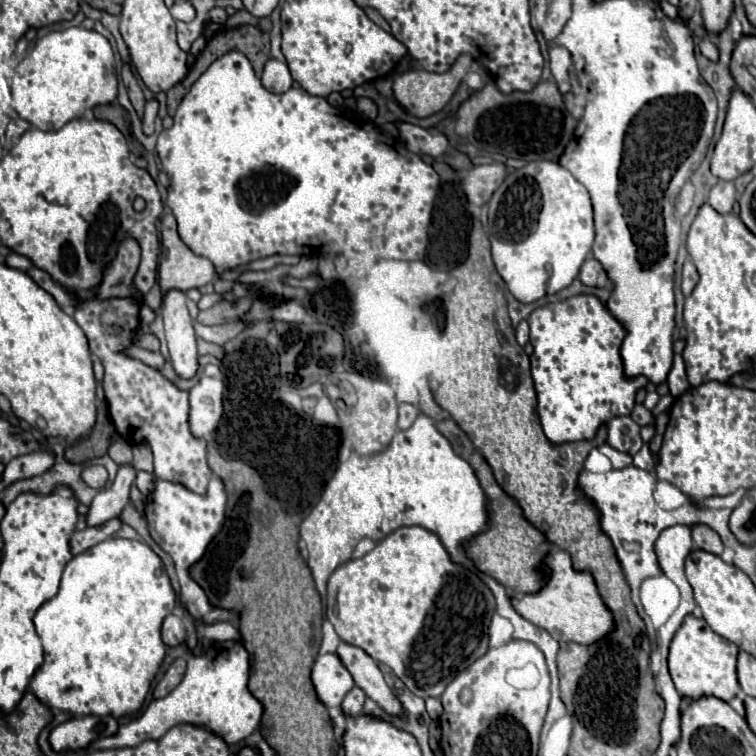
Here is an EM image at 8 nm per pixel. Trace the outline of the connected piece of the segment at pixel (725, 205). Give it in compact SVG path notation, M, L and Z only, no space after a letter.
M718 180L718 184L710 190L708 204L710 204L718 214L730 214L732 204L736 202L736 198L738 198L738 194L736 194L734 184L732 184L732 182Z

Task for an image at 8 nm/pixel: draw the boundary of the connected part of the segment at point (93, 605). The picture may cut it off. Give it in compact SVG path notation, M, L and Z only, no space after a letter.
M108 538L96 546L92 546L90 550L86 550L84 554L78 554L74 556L66 568L64 568L64 574L62 574L62 582L60 582L60 590L58 594L48 600L46 604L40 606L40 610L36 612L34 616L34 626L36 626L36 632L42 640L42 646L44 646L44 664L42 668L32 676L30 680L30 686L28 690L32 690L32 694L44 702L48 708L58 708L58 710L64 710L64 712L70 712L72 716L88 716L88 714L94 714L94 716L114 716L114 718L120 718L120 716L128 716L128 714L136 714L144 700L146 700L146 694L150 690L150 684L164 660L164 654L166 654L166 644L162 642L160 638L160 626L162 626L162 620L174 610L174 590L170 586L170 580L168 580L168 574L164 570L164 564L162 560L154 554L154 550L144 544L142 540L124 540L124 538Z

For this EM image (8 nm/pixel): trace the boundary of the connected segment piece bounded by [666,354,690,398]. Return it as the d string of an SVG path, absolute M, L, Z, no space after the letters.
M674 354L674 366L672 366L666 382L668 382L670 394L672 394L674 398L678 398L680 394L684 394L684 392L690 388L688 376L686 376L686 366L684 366L684 360L682 360L680 354Z

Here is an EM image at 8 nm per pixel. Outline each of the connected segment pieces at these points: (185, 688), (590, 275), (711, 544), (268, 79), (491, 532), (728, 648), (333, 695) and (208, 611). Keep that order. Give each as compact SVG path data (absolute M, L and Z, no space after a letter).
M216 644L206 654L188 658L188 670L180 686L176 686L168 696L152 700L148 708L132 722L120 726L116 736L100 738L92 744L92 750L112 750L138 746L144 740L162 738L172 726L196 724L216 732L226 744L234 746L248 738L260 724L262 704L248 692L250 656L244 648L230 648L230 644Z
M588 258L580 270L580 280L588 286L608 286L610 278L596 258Z
M694 524L690 530L692 530L692 540L694 540L694 544L698 548L708 550L712 554L722 554L722 550L724 550L722 540L720 540L720 536L710 526L706 526L706 524Z
M270 58L264 66L264 74L262 74L262 84L266 90L272 90L276 94L286 92L292 86L292 76L290 70L286 66L286 62L274 60Z
M442 420L436 424L438 430L452 440L454 444L454 452L464 458L476 472L480 486L488 498L488 528L480 534L476 534L474 538L464 542L466 548L466 556L472 558L472 562L476 564L476 568L488 576L492 576L496 582L504 584L506 588L510 588L514 594L526 594L526 592L536 592L542 586L542 574L540 574L540 564L544 560L544 554L548 552L548 542L544 538L544 534L538 534L538 530L522 516L522 510L518 508L518 504L504 494L504 490L498 486L498 482L492 476L492 468L488 466L488 462L480 456L480 452L472 446L472 442L468 440L468 436L458 428L458 436L454 430L454 422Z
M688 614L672 638L670 654L668 654L668 668L670 676L676 684L676 690L688 698L700 696L716 696L724 702L730 702L732 696L740 690L736 678L736 654L738 646L728 642L726 638L718 636L704 618L696 618Z
M322 654L312 666L312 684L318 700L326 708L338 708L344 696L354 688L350 672L336 654Z
M212 476L206 494L196 494L180 482L156 480L154 492L147 499L145 506L147 508L144 509L144 514L149 523L150 535L166 554L172 556L172 560L176 564L176 574L178 574L178 580L180 580L180 586L182 586L182 592L180 592L182 602L188 606L190 614L194 618L204 620L204 622L218 622L218 620L236 622L238 616L234 612L208 606L208 600L204 598L204 590L200 590L200 586L196 586L196 582L192 582L192 578L188 574L188 568L192 566L192 562L196 562L204 556L208 542L218 534L220 526L224 524L226 492L224 492L222 480Z

